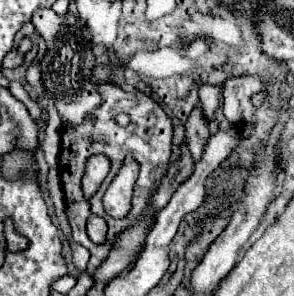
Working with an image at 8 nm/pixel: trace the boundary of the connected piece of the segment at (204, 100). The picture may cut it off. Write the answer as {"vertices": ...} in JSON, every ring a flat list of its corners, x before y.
{"vertices":[[203,86,199,90,199,96,201,96,201,110,203,110,203,116,207,122,215,120,215,112,221,108,221,88,217,86]]}

